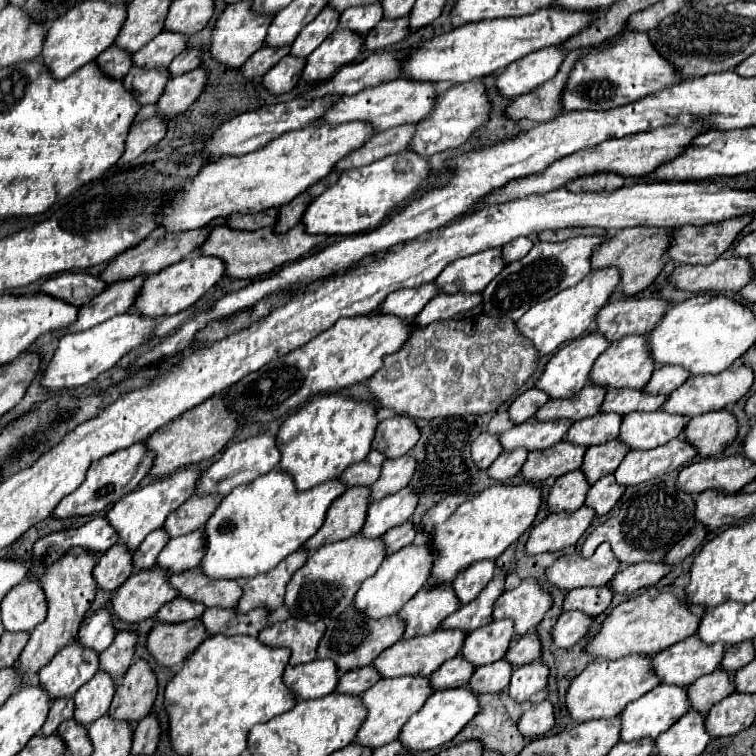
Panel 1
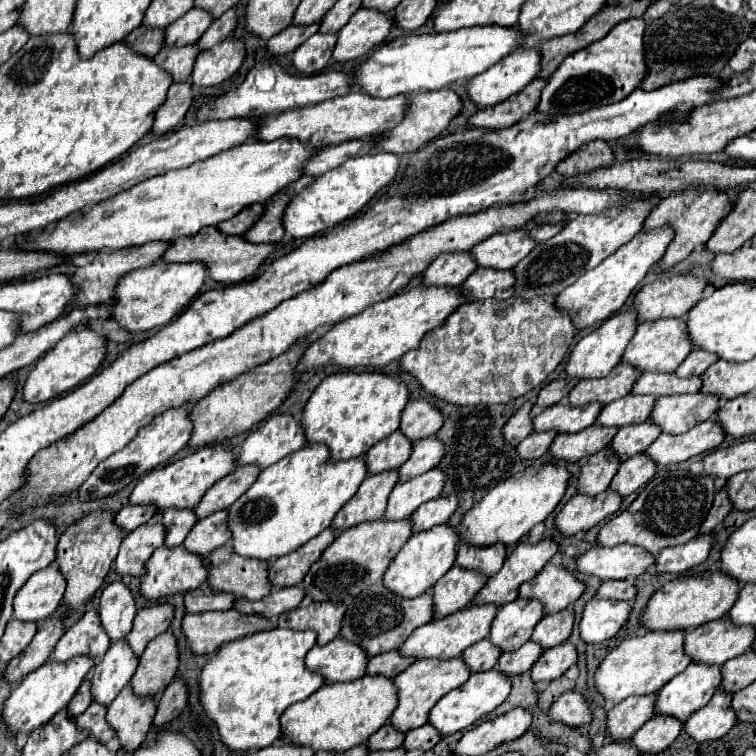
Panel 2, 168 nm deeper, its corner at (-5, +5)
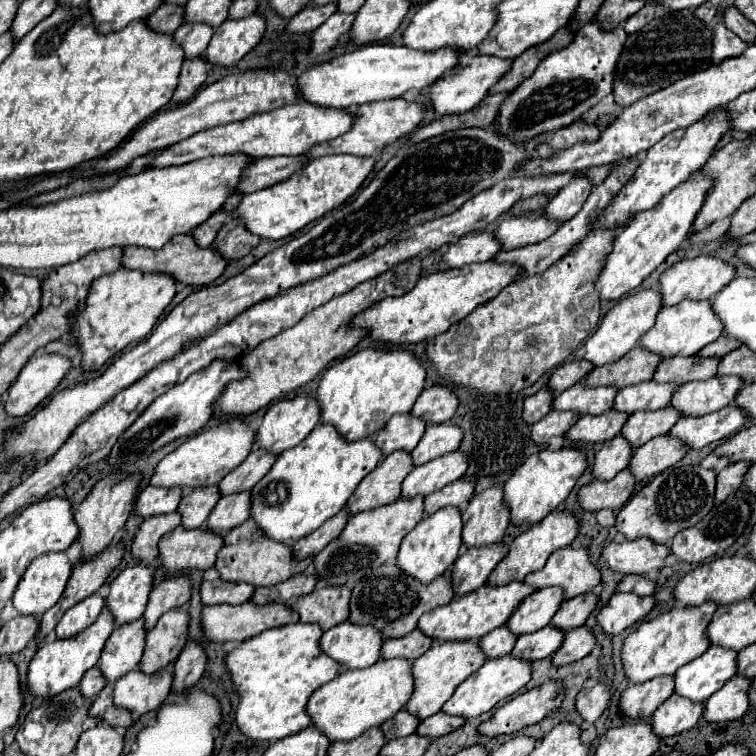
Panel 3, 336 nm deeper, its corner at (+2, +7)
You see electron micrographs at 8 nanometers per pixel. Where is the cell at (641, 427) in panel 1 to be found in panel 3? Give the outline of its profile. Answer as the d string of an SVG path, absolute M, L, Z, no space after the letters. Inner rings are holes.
M714 377L706 381L692 381L680 385L672 399L670 407L680 411L684 417L702 417L714 411L720 411L734 401L736 391L740 391L740 379L732 377Z

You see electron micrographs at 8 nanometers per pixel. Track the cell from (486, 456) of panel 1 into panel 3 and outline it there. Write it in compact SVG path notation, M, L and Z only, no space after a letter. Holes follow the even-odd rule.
M544 387L538 393L534 393L534 395L530 395L530 397L524 399L524 423L534 425L550 409L552 409L552 393L548 391L548 387Z

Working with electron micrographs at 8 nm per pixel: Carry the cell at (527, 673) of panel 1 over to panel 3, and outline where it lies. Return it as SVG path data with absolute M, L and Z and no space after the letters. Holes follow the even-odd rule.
M586 627L572 629L566 633L560 649L550 657L550 661L554 667L568 665L568 663L574 663L574 661L580 661L582 657L586 657L592 649L594 649L592 633Z

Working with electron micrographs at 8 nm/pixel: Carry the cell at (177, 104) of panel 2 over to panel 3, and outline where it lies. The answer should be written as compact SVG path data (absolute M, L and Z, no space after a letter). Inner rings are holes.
M202 57L186 59L184 65L182 65L182 71L180 71L180 77L178 77L178 85L176 85L176 91L172 93L170 103L172 105L180 105L184 101L190 101L194 97L194 93L206 81L206 71L208 71L208 65L204 63Z

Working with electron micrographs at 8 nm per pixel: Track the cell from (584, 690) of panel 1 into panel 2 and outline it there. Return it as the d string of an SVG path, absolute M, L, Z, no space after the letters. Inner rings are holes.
M669 629L667 633L647 631L641 637L631 637L621 641L597 669L595 681L599 693L603 693L607 701L621 703L631 695L645 695L659 691L663 685L667 685L667 681L671 681L691 663L683 653L683 633L685 629Z

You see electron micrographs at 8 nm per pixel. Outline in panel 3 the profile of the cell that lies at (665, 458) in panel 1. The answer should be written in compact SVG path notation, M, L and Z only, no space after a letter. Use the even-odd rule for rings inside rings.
M730 403L728 407L710 415L680 417L666 435L678 439L688 451L698 451L704 445L728 439L730 435L742 429L744 421L746 421L744 411Z

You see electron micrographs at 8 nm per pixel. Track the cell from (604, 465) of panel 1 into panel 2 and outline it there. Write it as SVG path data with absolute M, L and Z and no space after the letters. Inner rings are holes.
M645 421L639 425L627 425L619 429L611 447L617 451L621 461L625 461L627 457L643 453L659 435L661 435L661 429L653 421Z

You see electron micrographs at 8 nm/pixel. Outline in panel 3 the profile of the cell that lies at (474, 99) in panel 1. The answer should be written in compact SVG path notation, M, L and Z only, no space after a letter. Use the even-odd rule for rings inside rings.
M402 97L396 99L388 99L388 101L372 101L366 105L360 105L356 111L356 119L354 125L348 133L340 135L334 141L322 143L320 147L314 147L308 157L316 159L316 157L324 157L324 155L338 155L338 153L348 153L348 155L360 155L360 157L378 157L388 145L392 145L394 141L398 141L400 137L410 135L412 131L416 131L416 127L420 125L420 121L424 119L426 113L426 105L424 103L410 103Z

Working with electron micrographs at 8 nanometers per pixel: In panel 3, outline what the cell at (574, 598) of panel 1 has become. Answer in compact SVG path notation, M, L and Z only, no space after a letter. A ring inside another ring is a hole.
M624 575L624 579L618 583L616 591L620 593L636 593L640 597L652 595L654 591L654 581L644 575Z

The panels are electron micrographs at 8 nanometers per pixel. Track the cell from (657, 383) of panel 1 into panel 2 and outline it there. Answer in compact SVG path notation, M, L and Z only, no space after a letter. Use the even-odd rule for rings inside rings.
M693 349L689 353L689 357L679 365L677 375L679 377L693 377L693 375L703 375L707 371L709 365L713 365L719 357L715 357L713 353L707 353L703 349Z

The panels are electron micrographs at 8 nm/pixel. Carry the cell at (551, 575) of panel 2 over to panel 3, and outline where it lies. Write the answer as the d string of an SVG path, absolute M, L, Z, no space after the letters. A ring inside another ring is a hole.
M564 547L554 551L544 569L530 573L524 583L534 589L562 587L564 599L572 599L600 585L600 571L590 563L584 547Z

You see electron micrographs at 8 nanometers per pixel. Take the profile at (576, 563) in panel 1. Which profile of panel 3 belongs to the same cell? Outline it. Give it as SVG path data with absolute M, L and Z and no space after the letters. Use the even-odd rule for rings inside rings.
M650 539L634 541L612 541L602 549L604 563L622 575L650 575L662 567L664 557L668 555L666 545L652 543Z

